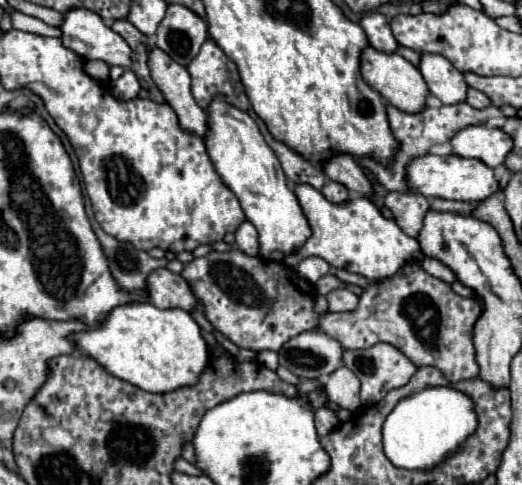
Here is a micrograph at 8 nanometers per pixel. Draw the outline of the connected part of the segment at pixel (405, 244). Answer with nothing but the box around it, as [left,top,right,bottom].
[294,185,420,279]

